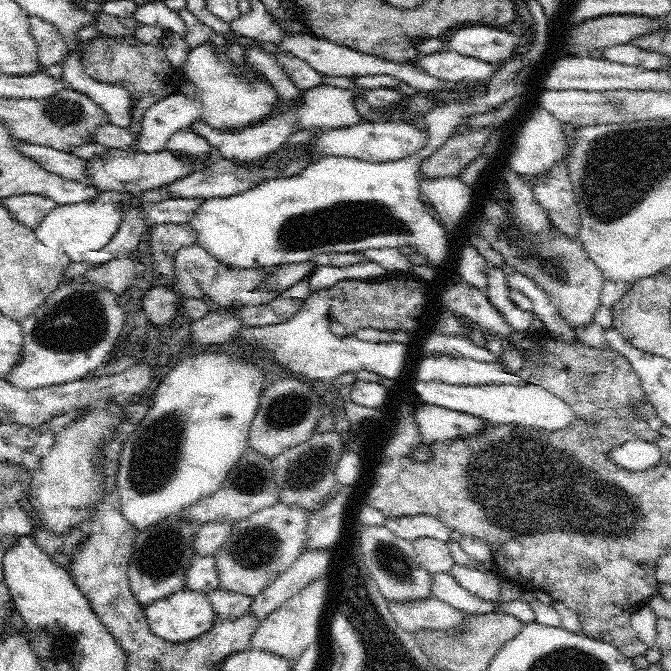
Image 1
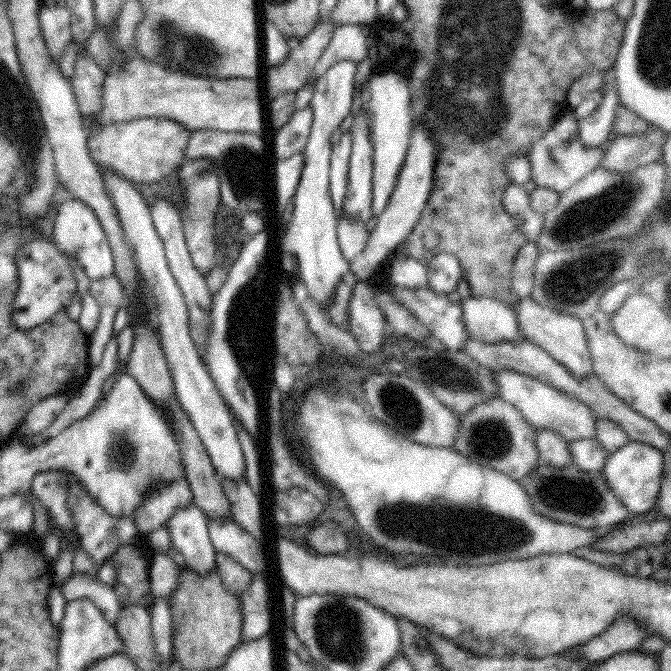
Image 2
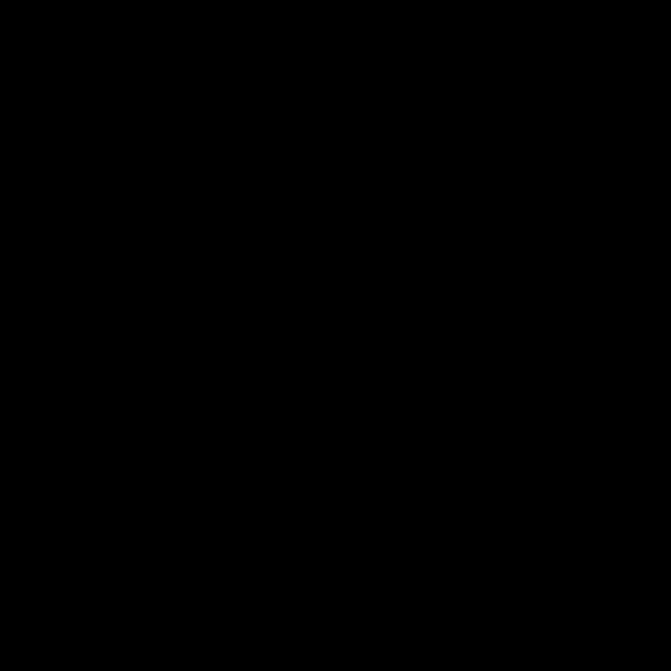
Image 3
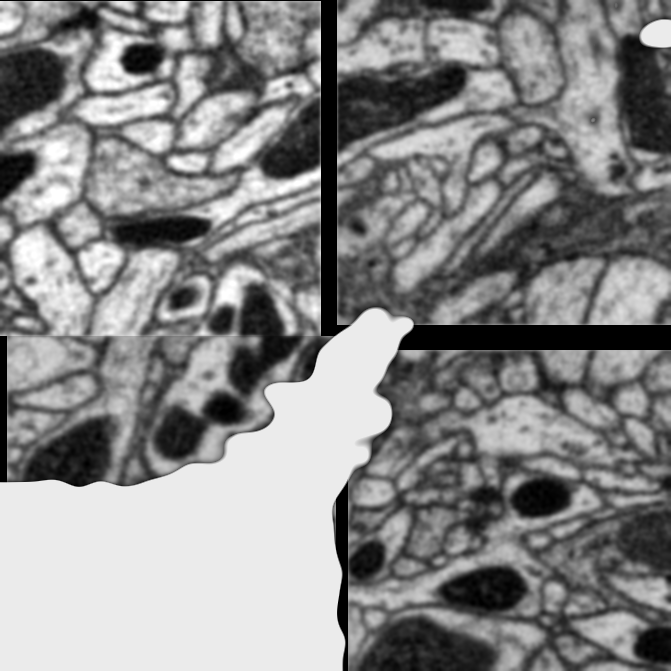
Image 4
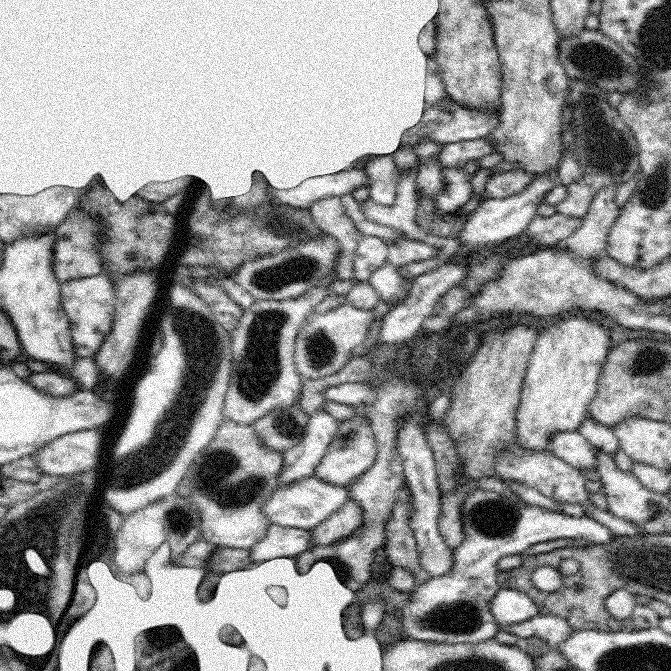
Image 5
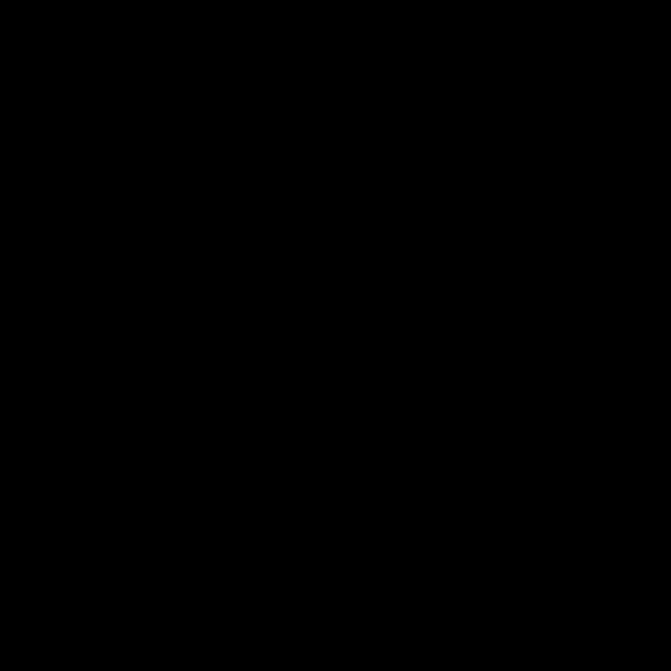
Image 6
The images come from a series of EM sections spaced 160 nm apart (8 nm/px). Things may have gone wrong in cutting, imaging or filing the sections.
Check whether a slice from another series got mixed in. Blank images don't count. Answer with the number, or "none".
none

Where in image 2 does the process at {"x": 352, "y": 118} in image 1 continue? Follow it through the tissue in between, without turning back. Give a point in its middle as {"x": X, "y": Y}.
{"x": 125, "y": 443}

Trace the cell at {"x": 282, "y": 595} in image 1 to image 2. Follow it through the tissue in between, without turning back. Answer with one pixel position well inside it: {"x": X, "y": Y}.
{"x": 564, "y": 336}

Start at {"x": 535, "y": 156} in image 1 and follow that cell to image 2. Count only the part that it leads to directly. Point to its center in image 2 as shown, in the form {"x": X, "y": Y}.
{"x": 142, "y": 150}

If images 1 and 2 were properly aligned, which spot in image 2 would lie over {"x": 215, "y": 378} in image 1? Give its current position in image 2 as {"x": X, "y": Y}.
{"x": 398, "y": 493}

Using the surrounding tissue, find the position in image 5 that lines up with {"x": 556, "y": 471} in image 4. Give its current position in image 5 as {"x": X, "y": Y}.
{"x": 507, "y": 489}

